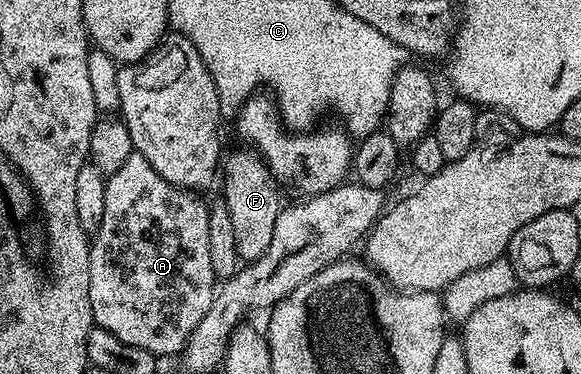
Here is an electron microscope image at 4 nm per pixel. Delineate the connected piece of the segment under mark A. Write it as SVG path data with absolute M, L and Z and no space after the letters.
M135 150L114 175L107 177L107 182L106 210L102 214L102 226L90 240L90 306L95 327L110 330L110 334L122 338L122 342L130 346L142 346L142 350L150 350L150 354L157 358L172 355L175 357L188 345L194 326L198 326L198 322L206 318L206 310L210 310L212 297L218 291L218 278L210 266L210 242L206 238L206 233L210 230L206 227L208 204L195 200L191 191L175 188L173 184L166 182L166 178L162 178L162 174L158 174L158 170L154 170L154 166L150 166L150 162L146 162L146 158L142 158L142 154Z

